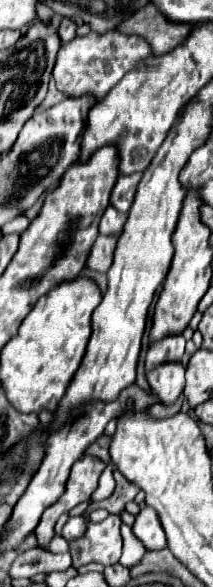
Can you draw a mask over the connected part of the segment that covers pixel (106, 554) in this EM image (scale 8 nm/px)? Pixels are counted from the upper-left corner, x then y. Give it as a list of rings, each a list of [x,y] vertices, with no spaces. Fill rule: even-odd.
[[[108,516],[104,522],[94,524],[86,522],[86,532],[78,540],[70,542],[72,568],[80,568],[90,562],[104,566],[116,564],[122,554],[122,536],[120,536],[120,516]]]

